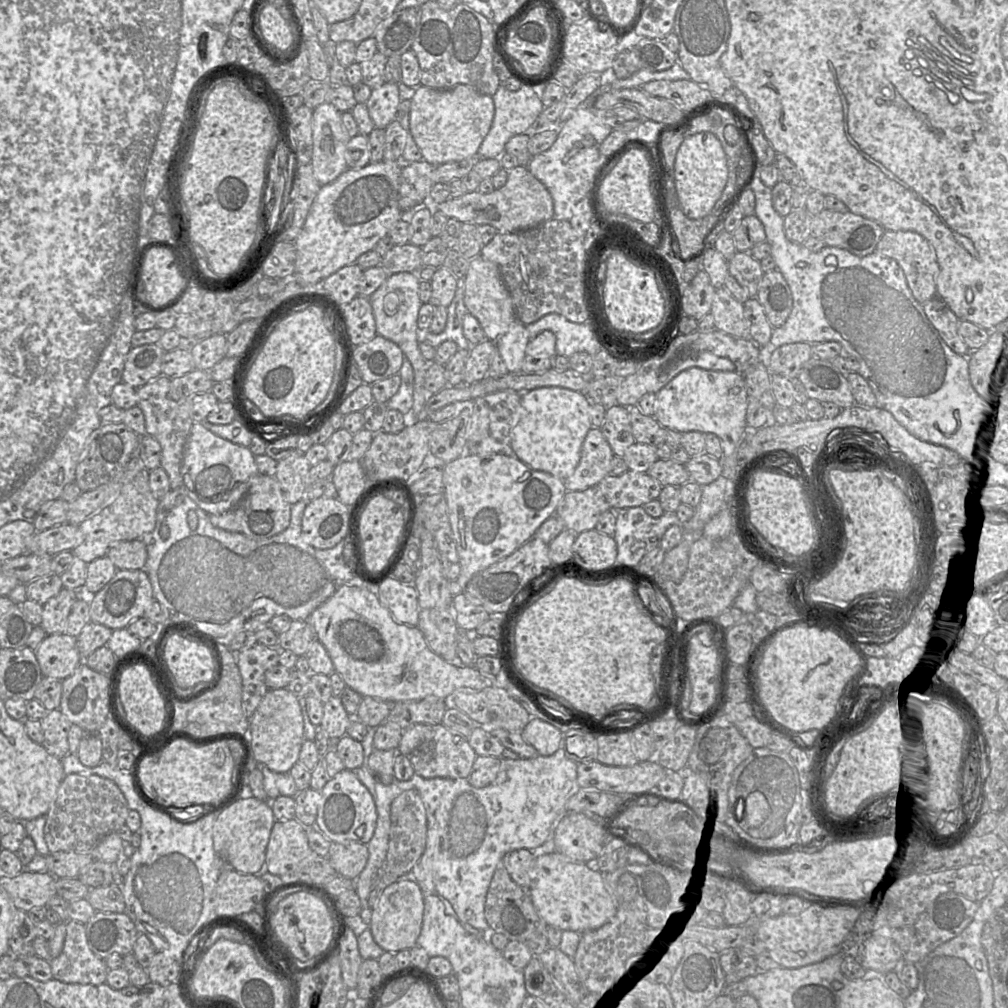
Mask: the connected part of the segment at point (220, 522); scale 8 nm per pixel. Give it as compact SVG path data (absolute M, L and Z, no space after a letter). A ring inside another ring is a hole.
M258 474L241 500L230 510L210 515L218 528L239 532L255 539L267 539L284 531L290 523L291 504L283 496L281 486L274 476Z

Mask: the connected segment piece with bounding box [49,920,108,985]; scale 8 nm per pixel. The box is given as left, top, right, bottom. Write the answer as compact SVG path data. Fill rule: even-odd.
M66 922L66 935L60 954L49 961L54 979L64 983L101 985L106 983L105 959L95 955L86 937L85 924Z

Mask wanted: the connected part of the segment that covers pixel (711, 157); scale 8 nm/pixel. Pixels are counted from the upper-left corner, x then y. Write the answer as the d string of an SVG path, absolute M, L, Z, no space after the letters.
M710 132L686 137L679 146L674 161L675 191L683 213L694 220L709 215L722 196L727 181L727 159L718 138Z

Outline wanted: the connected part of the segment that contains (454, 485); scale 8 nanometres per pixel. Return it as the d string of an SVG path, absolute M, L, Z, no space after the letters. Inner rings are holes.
M502 453L465 454L446 463L443 467L443 483L449 522L461 567L457 579L449 583L453 596L463 593L475 574L506 558L532 538L541 524L555 514L567 492L564 480L534 470L517 457Z

